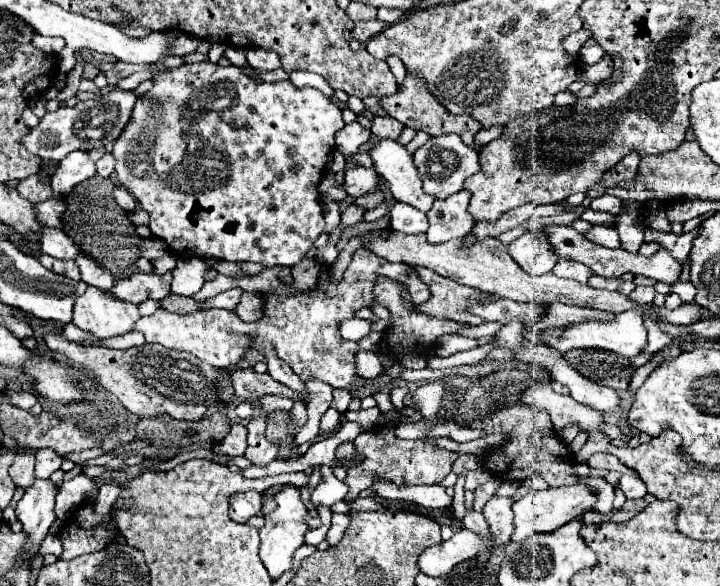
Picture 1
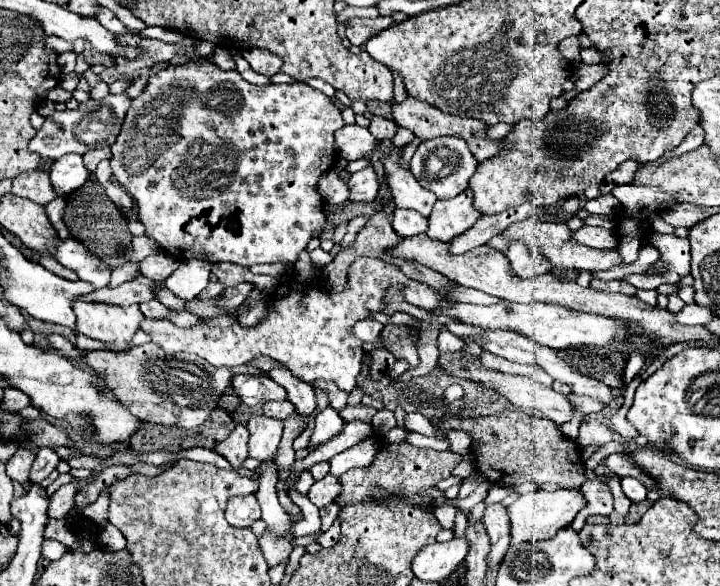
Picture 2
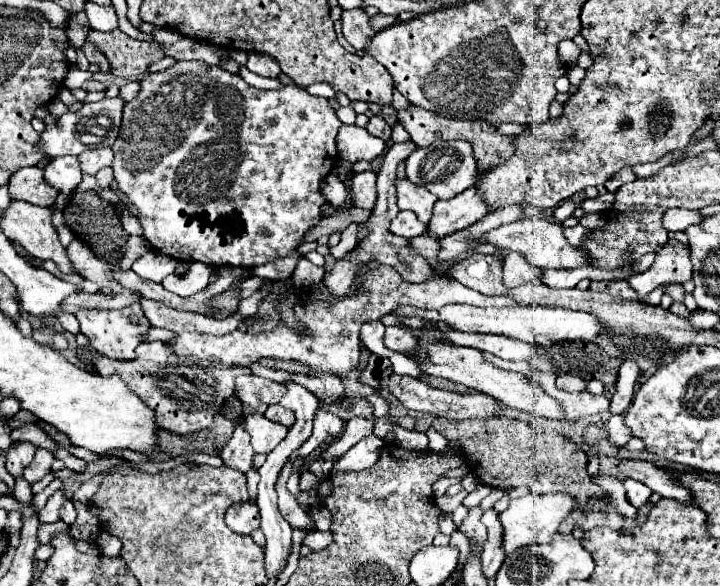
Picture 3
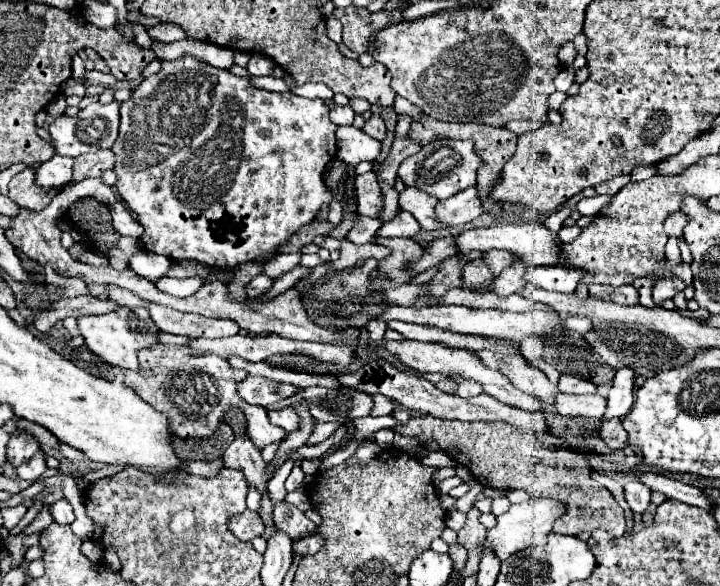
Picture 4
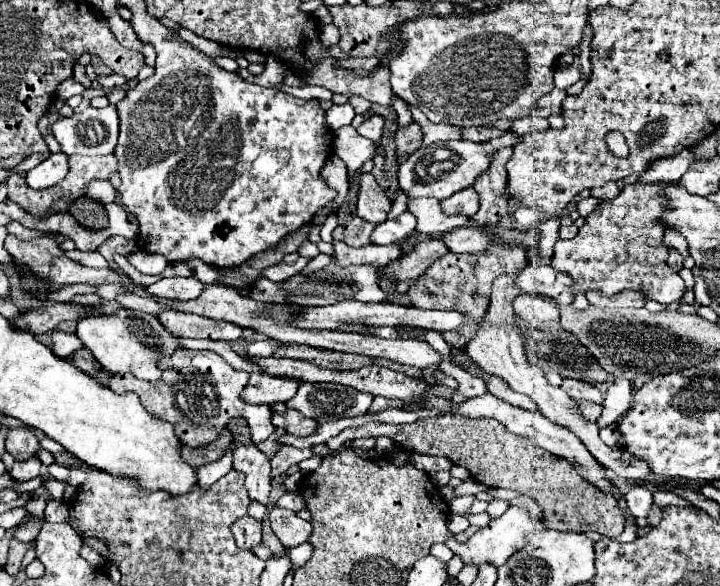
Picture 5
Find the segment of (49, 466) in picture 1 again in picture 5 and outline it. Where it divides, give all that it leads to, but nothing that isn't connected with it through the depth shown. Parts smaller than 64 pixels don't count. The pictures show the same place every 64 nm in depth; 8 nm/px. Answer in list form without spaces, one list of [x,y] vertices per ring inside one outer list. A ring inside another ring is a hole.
[[[34,456],[34,458],[28,458],[28,460],[22,460],[22,462],[14,462],[14,466],[8,470],[10,478],[16,480],[16,482],[26,482],[34,476],[40,474],[40,460]]]

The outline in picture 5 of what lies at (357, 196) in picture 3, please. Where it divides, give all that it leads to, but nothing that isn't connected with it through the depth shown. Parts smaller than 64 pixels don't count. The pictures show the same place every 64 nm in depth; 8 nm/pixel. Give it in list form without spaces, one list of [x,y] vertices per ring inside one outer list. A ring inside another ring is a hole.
[[[362,174],[360,178],[360,194],[358,194],[358,210],[356,214],[372,224],[380,224],[388,218],[388,212],[392,208],[392,200],[386,196],[386,192],[378,186],[374,176]]]

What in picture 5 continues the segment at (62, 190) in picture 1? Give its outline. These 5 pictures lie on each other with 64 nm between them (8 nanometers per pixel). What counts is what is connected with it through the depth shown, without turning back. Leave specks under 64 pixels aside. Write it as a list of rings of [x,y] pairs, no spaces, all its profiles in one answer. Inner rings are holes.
[[[50,154],[48,160],[40,162],[36,168],[26,172],[26,184],[34,190],[44,190],[58,184],[68,170],[66,154]]]

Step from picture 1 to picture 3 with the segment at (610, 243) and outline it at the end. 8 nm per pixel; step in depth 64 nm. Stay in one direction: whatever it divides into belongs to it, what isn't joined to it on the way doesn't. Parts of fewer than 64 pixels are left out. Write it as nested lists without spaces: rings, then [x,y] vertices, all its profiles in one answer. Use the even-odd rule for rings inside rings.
[[[580,224],[574,226],[574,228],[564,228],[564,236],[566,236],[566,240],[568,240],[572,246],[580,246],[580,244],[584,242],[586,234],[590,234],[590,230],[584,228],[584,226],[580,226]]]

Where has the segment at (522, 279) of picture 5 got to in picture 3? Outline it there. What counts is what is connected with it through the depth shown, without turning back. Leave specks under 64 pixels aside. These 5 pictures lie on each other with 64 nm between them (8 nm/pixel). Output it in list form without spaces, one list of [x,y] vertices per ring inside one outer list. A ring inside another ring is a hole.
[[[584,266],[584,268],[540,268],[540,276],[538,280],[550,288],[574,288],[580,280],[588,278],[588,280],[614,280],[614,278],[624,278],[626,272],[622,270],[598,270],[592,266]]]

